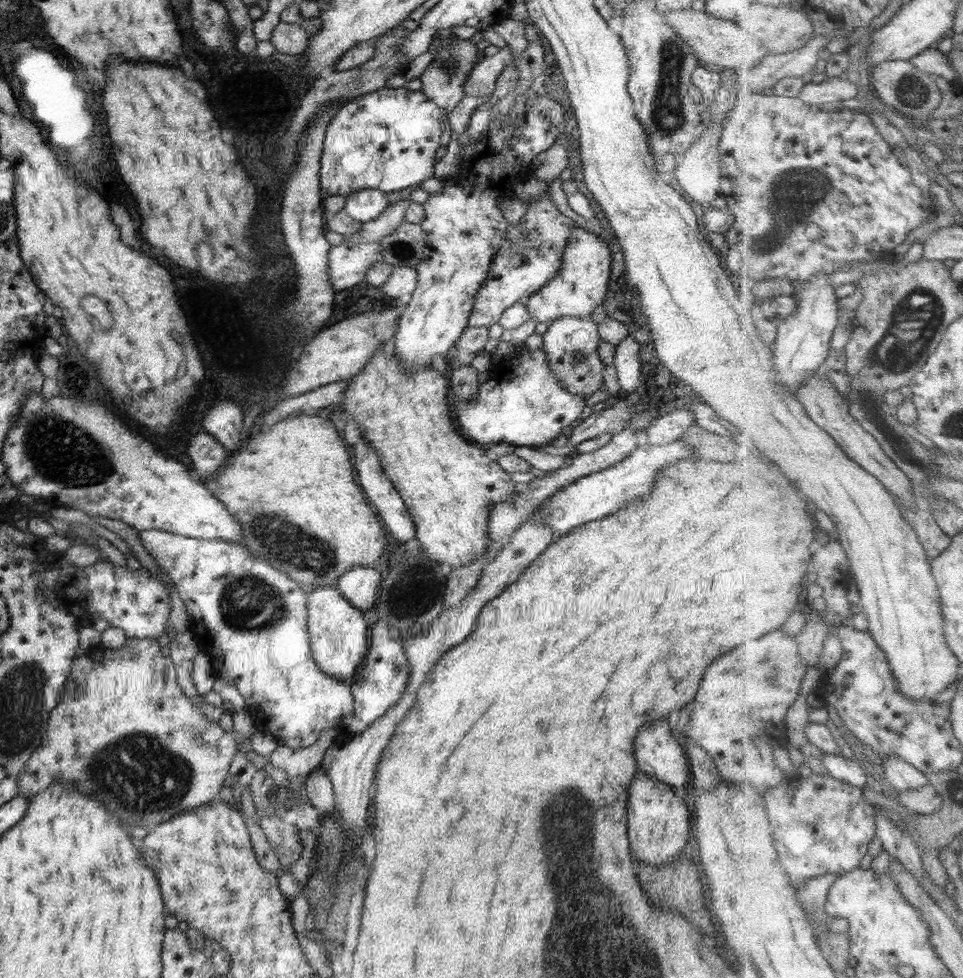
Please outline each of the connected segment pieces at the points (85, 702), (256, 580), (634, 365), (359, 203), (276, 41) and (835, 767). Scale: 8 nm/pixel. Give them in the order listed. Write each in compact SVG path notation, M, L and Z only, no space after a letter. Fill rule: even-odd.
M129 638L122 648L110 650L94 650L88 656L74 658L70 676L66 679L66 684L61 697L56 701L54 708L51 708L49 724L40 746L30 755L24 771L18 775L18 790L26 793L26 799L36 796L42 790L50 790L54 784L72 784L78 786L84 794L90 794L98 802L102 800L106 808L118 815L123 822L123 826L150 826L150 824L160 824L170 820L173 816L179 815L184 810L194 810L198 806L210 804L210 802L220 801L220 790L228 776L232 761L239 751L236 744L236 732L226 732L220 723L209 720L203 711L194 706L194 703L185 695L183 688L178 684L176 678L177 666L169 656L163 656L157 639L150 638Z
M140 530L138 533L144 548L148 550L151 557L157 562L160 570L169 577L174 584L177 593L184 601L187 614L190 616L190 631L193 632L194 638L200 646L200 650L208 652L212 661L212 674L214 678L223 678L230 684L233 684L238 692L244 697L245 704L250 713L255 718L255 725L260 733L268 733L277 737L280 744L289 746L293 749L306 748L312 746L320 736L323 730L335 728L341 723L341 719L352 712L354 708L354 699L351 691L352 679L330 677L324 672L320 672L318 665L314 662L311 653L311 644L307 627L307 593L298 586L298 583L284 574L281 570L274 568L263 558L258 558L257 554L250 552L243 544L236 542L224 542L223 540L206 540L204 538L186 538L178 536L165 530Z
M629 335L615 347L613 366L616 369L618 382L626 394L634 392L641 382L638 342Z
M362 189L346 197L346 214L360 222L368 222L378 218L389 205L388 193L376 189Z
M281 20L272 31L271 41L276 52L300 55L308 48L309 34L302 25Z
M827 754L822 760L829 774L838 780L858 788L868 787L868 773L865 768L854 759L843 754Z

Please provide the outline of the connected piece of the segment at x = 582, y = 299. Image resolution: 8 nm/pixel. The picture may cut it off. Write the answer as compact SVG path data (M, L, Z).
M575 225L571 228L571 238L564 249L561 269L548 284L544 285L538 293L524 301L528 313L537 323L547 325L562 318L584 319L590 317L604 303L608 293L611 277L611 250L594 231L588 231Z

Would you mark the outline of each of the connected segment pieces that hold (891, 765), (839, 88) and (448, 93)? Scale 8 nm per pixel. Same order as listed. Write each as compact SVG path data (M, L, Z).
M897 754L886 758L884 765L888 781L901 794L908 791L922 791L924 787L931 784L926 773Z
M843 75L827 78L821 83L805 84L799 96L810 105L822 106L830 102L858 99L860 93L860 86Z
M442 37L440 51L436 51L433 61L419 79L422 81L422 92L428 100L435 102L445 112L452 112L460 100L464 98L464 81L469 77L470 71L476 66L475 60L482 56L482 51L476 48L470 39L451 39Z

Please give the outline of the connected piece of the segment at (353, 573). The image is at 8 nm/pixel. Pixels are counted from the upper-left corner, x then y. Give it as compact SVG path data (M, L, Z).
M354 566L338 578L335 587L352 606L366 614L366 610L374 608L382 576L384 573L378 573L376 567L374 570L366 570L362 566Z

